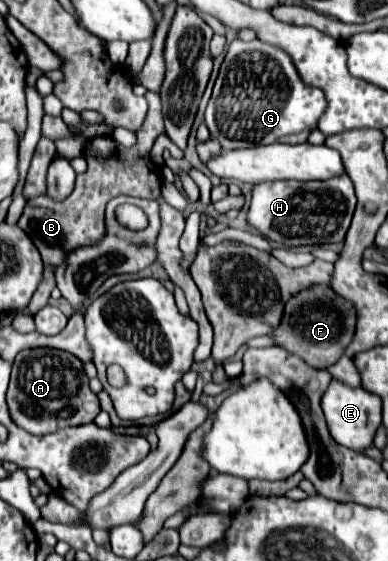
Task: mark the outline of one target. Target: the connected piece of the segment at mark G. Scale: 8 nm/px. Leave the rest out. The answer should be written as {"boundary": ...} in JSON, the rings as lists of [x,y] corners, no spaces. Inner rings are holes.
{"boundary":[[[234,39],[226,51],[224,63],[220,67],[220,75],[214,83],[212,97],[206,107],[206,125],[210,129],[210,135],[220,141],[224,149],[244,149],[244,147],[258,147],[258,145],[270,145],[270,143],[304,143],[312,129],[316,129],[316,123],[324,111],[324,93],[316,87],[306,85],[292,59],[284,55],[284,51],[266,45],[258,39],[244,43],[240,39]]]}

